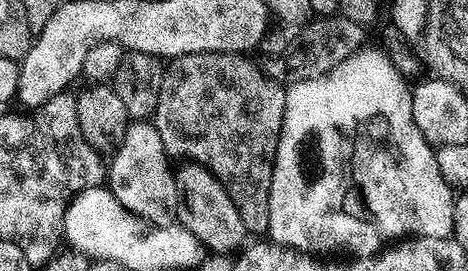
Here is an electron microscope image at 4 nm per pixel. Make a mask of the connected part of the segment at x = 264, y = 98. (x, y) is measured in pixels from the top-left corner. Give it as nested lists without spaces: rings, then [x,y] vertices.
[[[202,52],[201,54],[185,54],[184,56],[176,56],[166,61],[163,70],[163,81],[161,82],[161,94],[157,98],[157,110],[153,117],[153,123],[157,134],[161,136],[161,142],[165,146],[168,157],[183,156],[188,161],[202,164],[204,168],[208,168],[212,175],[223,184],[223,188],[229,194],[229,198],[233,198],[233,206],[237,206],[237,214],[241,214],[241,222],[244,229],[248,233],[260,232],[266,233],[269,226],[269,194],[271,193],[271,179],[273,178],[273,170],[275,169],[275,155],[277,154],[277,146],[279,145],[279,135],[283,129],[283,119],[285,118],[285,98],[287,93],[284,85],[279,84],[275,80],[271,80],[266,75],[262,67],[257,67],[247,61],[248,57],[243,54],[233,52]]]

